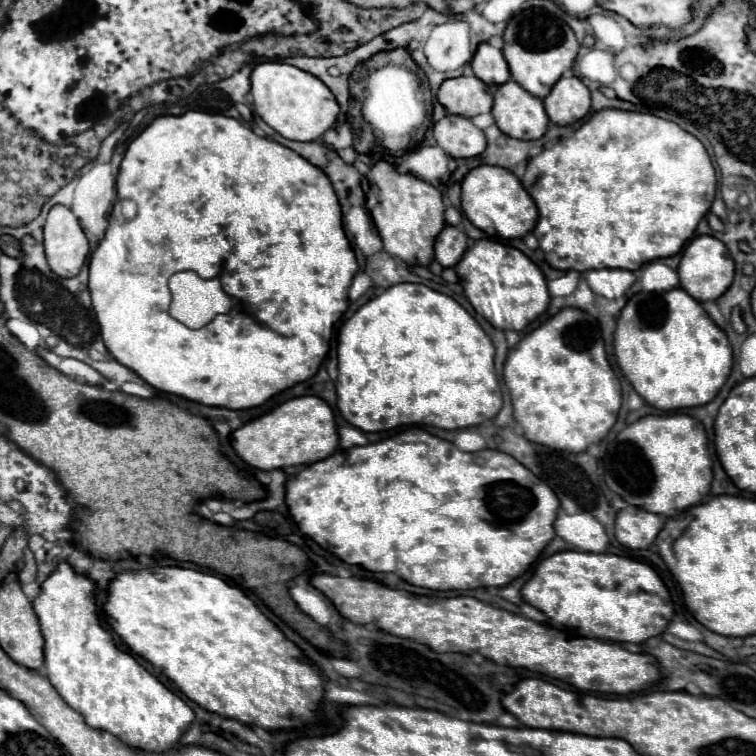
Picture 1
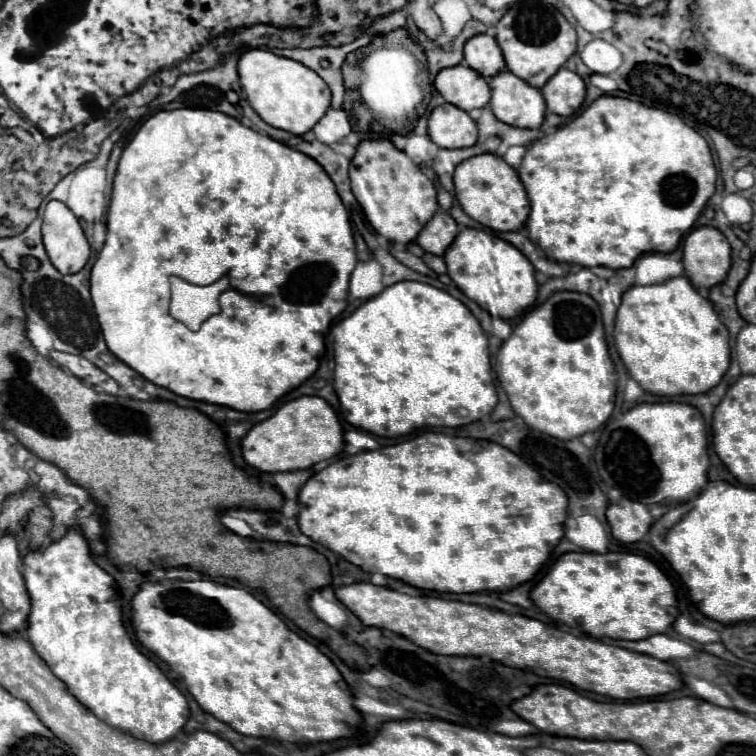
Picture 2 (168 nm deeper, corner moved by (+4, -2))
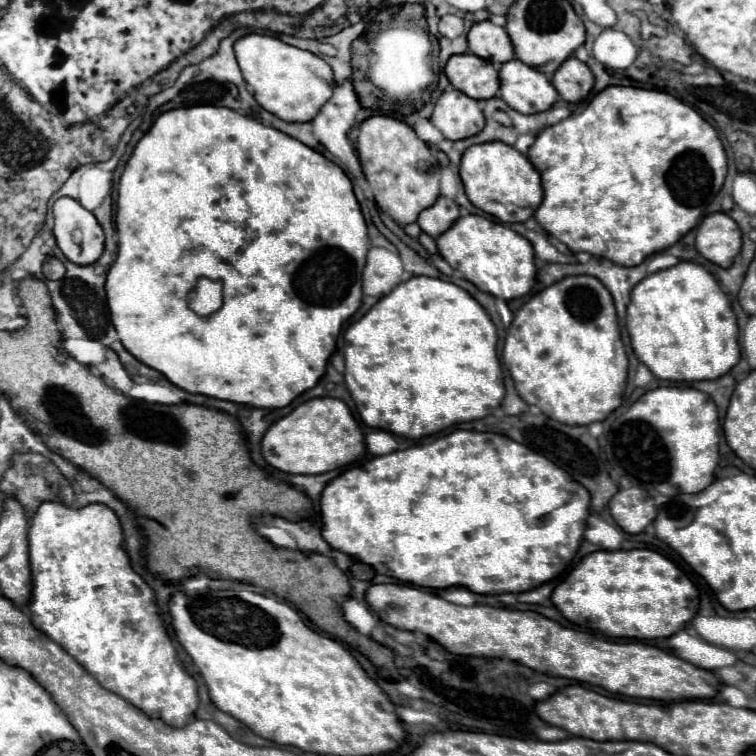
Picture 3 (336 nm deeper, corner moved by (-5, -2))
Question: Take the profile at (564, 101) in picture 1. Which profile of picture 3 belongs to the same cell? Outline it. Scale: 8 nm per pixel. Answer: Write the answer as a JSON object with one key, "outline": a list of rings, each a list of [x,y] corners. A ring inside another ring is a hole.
{"outline":[[[569,57],[553,75],[551,83],[555,85],[557,93],[567,103],[581,103],[589,97],[593,89],[593,75],[589,67],[575,57]]]}

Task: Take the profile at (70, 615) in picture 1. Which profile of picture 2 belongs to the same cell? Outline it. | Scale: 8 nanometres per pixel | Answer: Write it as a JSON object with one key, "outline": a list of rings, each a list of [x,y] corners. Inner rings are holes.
{"outline":[[[68,527],[66,535],[52,541],[42,551],[28,551],[24,557],[24,581],[32,601],[28,627],[24,635],[36,653],[50,665],[52,673],[66,683],[70,693],[84,705],[90,705],[102,721],[116,729],[130,729],[146,741],[172,739],[188,719],[188,701],[184,693],[160,671],[154,659],[144,655],[136,641],[128,635],[122,621],[122,601],[118,599],[118,583],[100,565],[94,563],[86,537],[80,527]]]}

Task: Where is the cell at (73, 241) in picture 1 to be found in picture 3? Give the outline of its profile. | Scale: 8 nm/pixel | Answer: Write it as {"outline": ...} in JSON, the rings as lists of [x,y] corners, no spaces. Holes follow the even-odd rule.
{"outline":[[[71,197],[53,205],[55,239],[63,255],[75,265],[91,265],[103,255],[103,229],[95,215]]]}

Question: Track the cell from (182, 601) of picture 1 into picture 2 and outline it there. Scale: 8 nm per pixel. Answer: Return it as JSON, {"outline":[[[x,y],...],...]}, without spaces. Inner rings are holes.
{"outline":[[[216,581],[142,583],[132,599],[132,623],[140,643],[182,675],[196,703],[242,735],[290,743],[320,743],[352,737],[362,725],[360,713],[354,707],[354,693],[336,665],[242,587],[228,587]]]}

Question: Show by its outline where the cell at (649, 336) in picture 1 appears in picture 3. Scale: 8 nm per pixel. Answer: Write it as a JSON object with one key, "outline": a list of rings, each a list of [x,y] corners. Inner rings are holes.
{"outline":[[[681,261],[671,269],[653,273],[639,281],[631,291],[631,303],[627,305],[627,331],[637,359],[663,381],[711,381],[727,375],[733,365],[739,363],[739,329],[735,313],[715,277],[697,263]]]}

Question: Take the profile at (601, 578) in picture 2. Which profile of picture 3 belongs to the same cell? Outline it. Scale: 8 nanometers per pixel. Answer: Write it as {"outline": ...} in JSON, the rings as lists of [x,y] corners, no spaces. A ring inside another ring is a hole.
{"outline":[[[631,549],[631,551],[595,551],[585,555],[581,563],[553,589],[551,601],[563,613],[565,619],[583,629],[595,629],[607,637],[665,639],[681,631],[695,617],[699,607],[699,593],[695,585],[689,581],[689,577],[657,551]]]}

